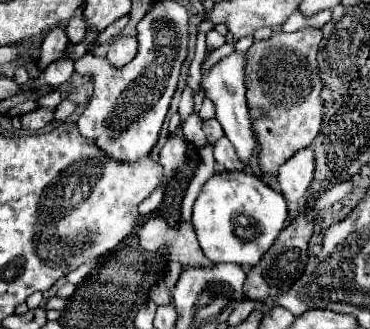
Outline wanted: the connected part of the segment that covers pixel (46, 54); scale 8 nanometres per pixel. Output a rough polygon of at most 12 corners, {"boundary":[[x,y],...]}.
{"boundary":[[57,26],[49,31],[40,46],[38,72],[62,58],[68,37]]}

